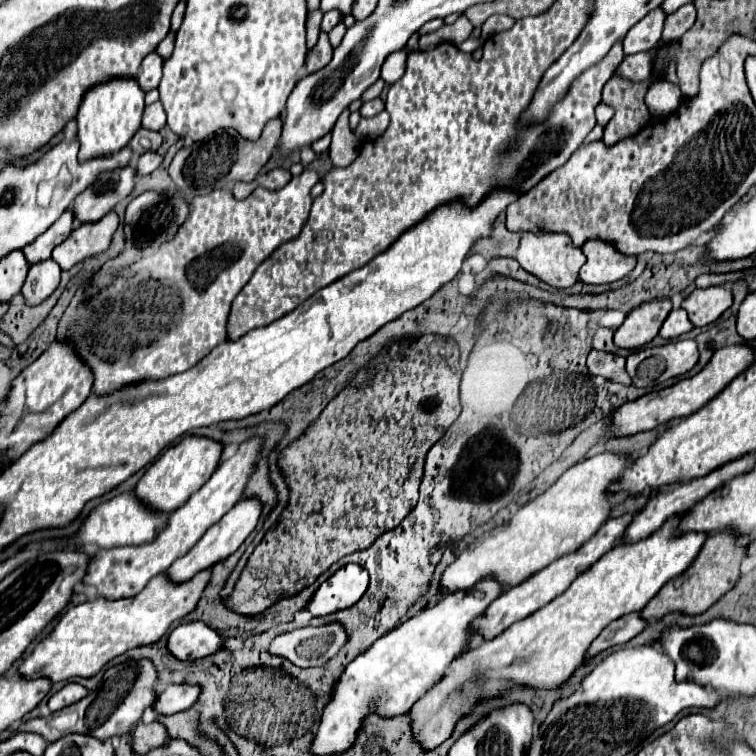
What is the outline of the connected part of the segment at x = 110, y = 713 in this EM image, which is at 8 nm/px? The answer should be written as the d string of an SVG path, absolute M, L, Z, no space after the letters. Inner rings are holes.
M150 660L140 662L126 662L120 666L114 666L104 672L106 680L102 682L102 688L88 694L84 700L62 708L60 712L50 714L48 718L34 718L22 724L20 732L34 732L40 734L46 742L56 742L68 734L90 734L98 740L108 740L112 736L122 736L130 730L132 724L140 720L146 708L152 708L156 702L154 696L154 684L156 684L156 670Z

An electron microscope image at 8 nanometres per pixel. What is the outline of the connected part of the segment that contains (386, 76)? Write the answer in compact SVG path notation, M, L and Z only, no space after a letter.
M392 52L382 64L380 78L386 84L394 84L396 80L400 80L402 74L404 74L404 68L406 68L406 58L408 58L406 52Z

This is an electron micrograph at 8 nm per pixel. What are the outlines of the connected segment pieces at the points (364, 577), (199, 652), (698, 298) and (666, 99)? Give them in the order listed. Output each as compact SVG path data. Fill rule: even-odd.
M346 564L336 570L324 584L320 584L318 592L308 604L308 610L314 616L332 614L354 606L368 588L368 572L358 564Z
M186 622L176 626L166 642L168 652L176 660L200 660L220 650L224 638L202 622Z
M722 286L706 288L706 290L692 290L688 298L684 298L682 308L688 312L688 318L694 326L708 326L716 322L730 306L732 306L732 292Z
M668 80L654 82L646 94L646 106L652 116L670 116L678 110L682 102L682 92Z

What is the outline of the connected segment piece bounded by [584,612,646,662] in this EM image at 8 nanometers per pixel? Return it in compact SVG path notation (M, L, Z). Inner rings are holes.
M634 612L632 616L624 616L624 620L614 620L608 628L604 628L604 632L590 644L590 648L584 654L584 662L590 662L592 658L596 658L598 654L602 654L608 648L626 644L628 640L632 640L636 634L640 634L644 630L646 622L640 620L640 614Z

